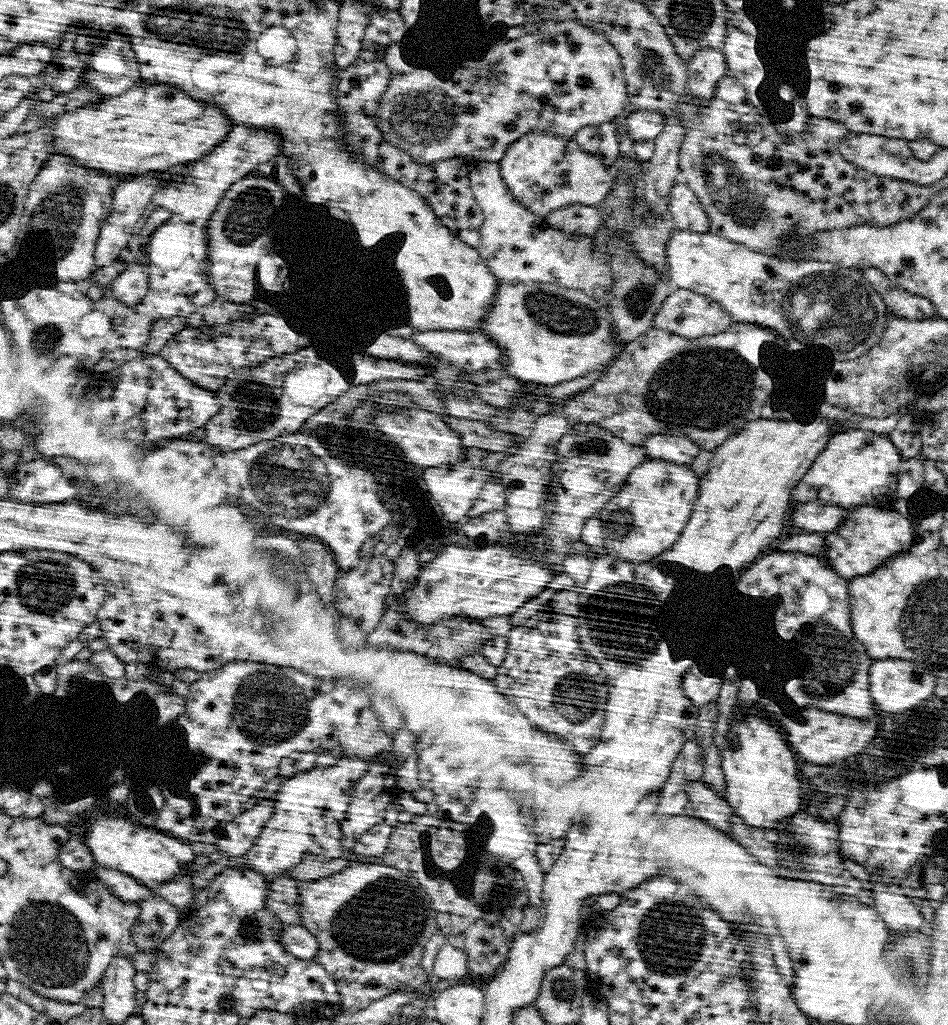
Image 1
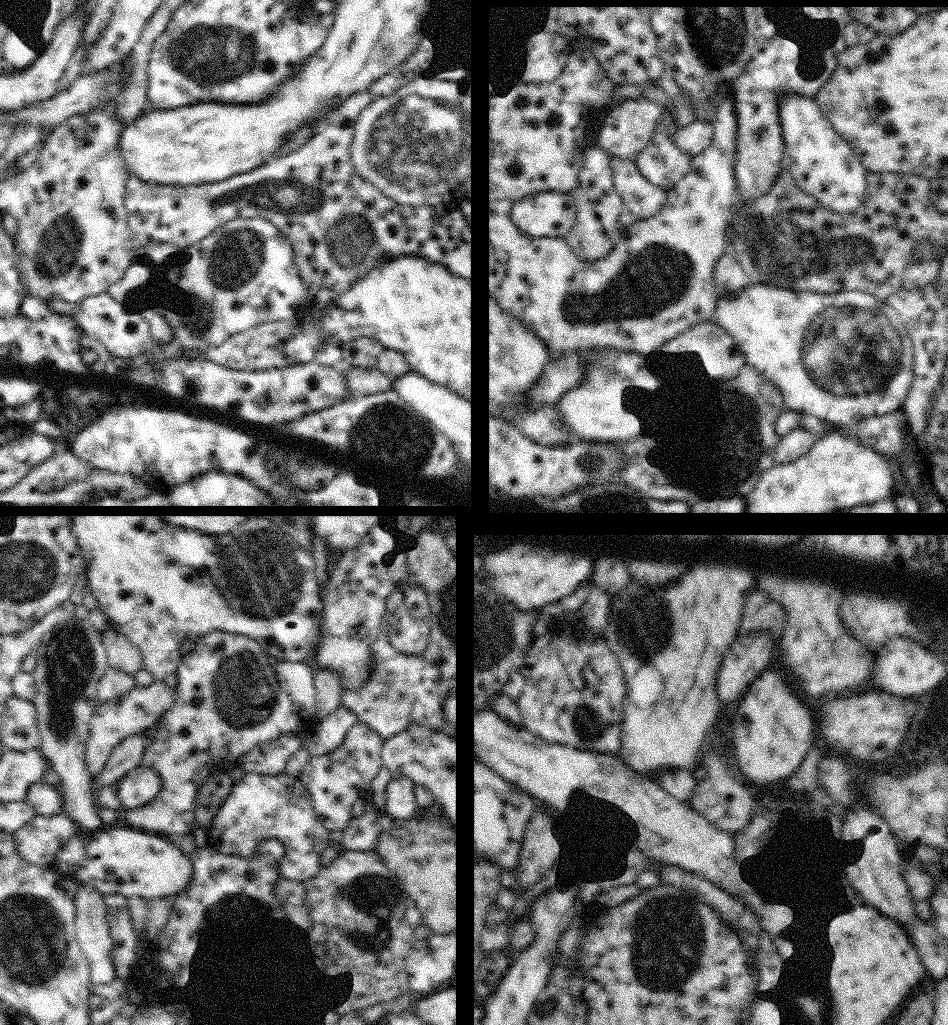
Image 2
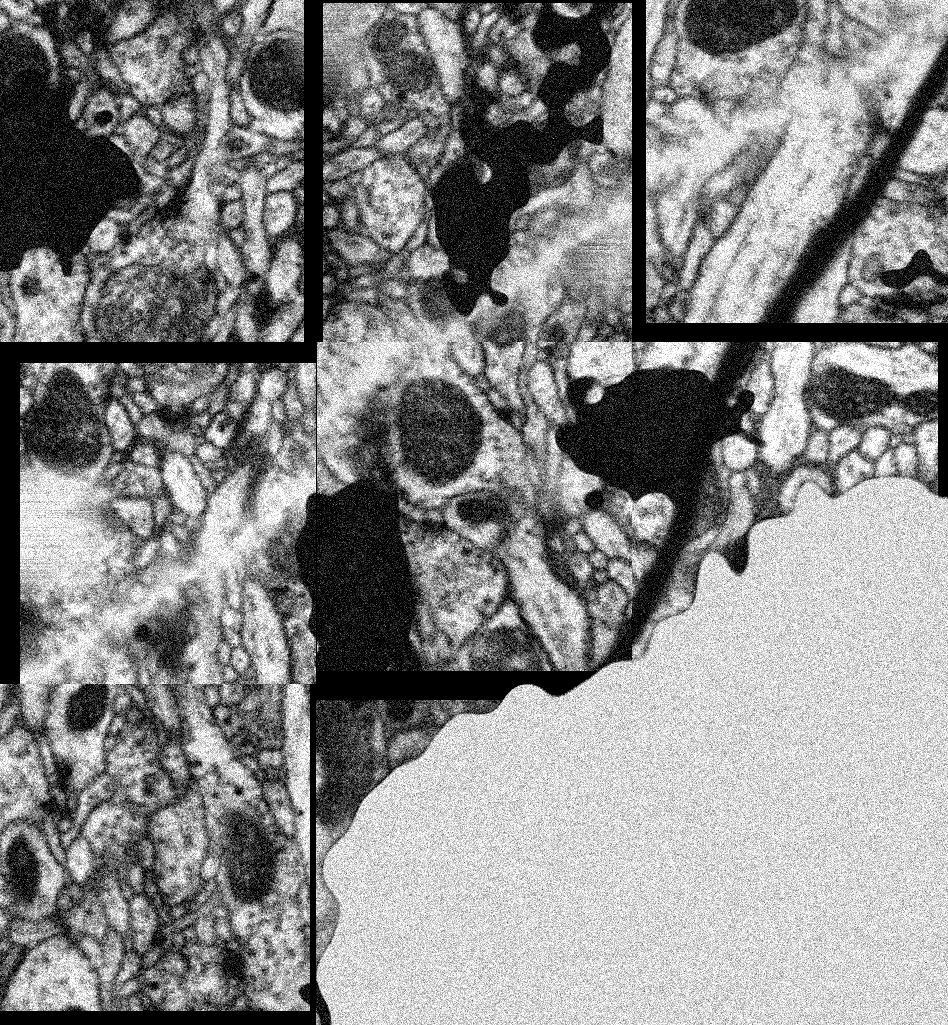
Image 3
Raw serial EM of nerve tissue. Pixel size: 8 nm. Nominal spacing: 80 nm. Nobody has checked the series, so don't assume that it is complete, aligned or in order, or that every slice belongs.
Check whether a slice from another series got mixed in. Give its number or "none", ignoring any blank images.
3

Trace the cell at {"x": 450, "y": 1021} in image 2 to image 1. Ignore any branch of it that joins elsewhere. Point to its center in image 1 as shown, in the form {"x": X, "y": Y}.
{"x": 460, "y": 1009}

